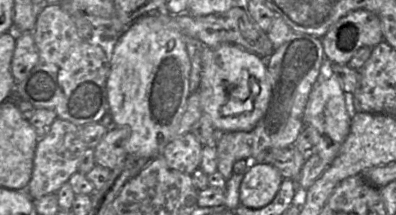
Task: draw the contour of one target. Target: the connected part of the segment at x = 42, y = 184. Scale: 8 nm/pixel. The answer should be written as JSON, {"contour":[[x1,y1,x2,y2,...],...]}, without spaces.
{"contour":[[56,118,48,134,39,139,34,156,33,172,27,186,27,192,32,199,47,194,54,194,68,182,70,177,78,172,81,157,88,148,82,140,82,127,67,120]]}

